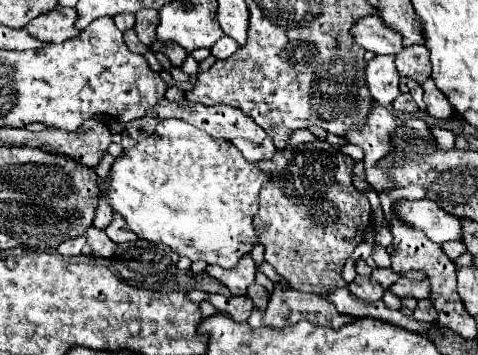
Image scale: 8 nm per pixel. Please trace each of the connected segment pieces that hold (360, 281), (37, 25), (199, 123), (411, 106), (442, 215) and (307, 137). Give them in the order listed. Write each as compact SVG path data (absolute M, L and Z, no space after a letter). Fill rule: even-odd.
M356 277L348 289L364 301L378 301L382 299L382 293L384 293L380 283L374 281L372 277Z
M56 7L48 13L38 15L34 21L30 21L24 29L44 43L62 43L76 35L74 31L76 21L76 9L72 7ZM70 25L70 27L68 27Z
M162 99L158 101L158 105L154 105L154 109L150 109L142 119L134 119L130 123L126 123L126 129L134 129L134 139L144 139L150 135L148 129L154 129L158 125L158 121L162 119L168 119L168 117L174 117L174 119L182 119L202 131L206 131L210 137L218 137L218 139L234 139L234 137L242 137L242 139L248 139L256 145L260 145L264 139L266 139L266 131L252 119L248 117L244 111L236 109L236 107L230 107L230 105L214 105L214 107L206 107L206 105L198 105L198 103L172 103L168 99Z
M402 93L400 97L396 97L396 99L392 101L392 109L414 113L414 111L418 109L418 105L416 105L416 101L412 99L412 95L410 95L410 93Z
M398 199L392 209L398 219L418 231L424 231L424 235L438 245L462 237L460 219L440 209L432 199Z
M299 129L292 133L289 138L289 145L296 147L303 144L312 143L318 140L308 129Z

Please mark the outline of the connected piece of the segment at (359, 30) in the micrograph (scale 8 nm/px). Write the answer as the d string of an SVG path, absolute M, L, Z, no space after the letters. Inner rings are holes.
M372 15L360 17L352 25L350 35L360 47L376 55L396 55L402 49L402 37L398 37L394 29L390 29L388 25L382 25L382 21L378 21L378 17L372 17Z

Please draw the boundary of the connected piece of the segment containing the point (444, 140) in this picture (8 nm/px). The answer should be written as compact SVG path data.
M434 127L432 133L434 133L436 143L438 143L442 149L452 149L452 147L454 147L454 137L456 137L454 131L444 129L444 127Z

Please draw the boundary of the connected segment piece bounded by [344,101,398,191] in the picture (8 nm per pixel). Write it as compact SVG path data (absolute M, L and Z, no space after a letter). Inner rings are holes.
M372 103L372 109L366 117L366 123L360 127L350 129L344 139L352 145L358 145L364 153L364 165L366 165L366 179L372 189L384 191L392 189L390 181L386 181L386 173L378 169L378 161L390 153L392 143L390 143L390 133L398 125L398 119L392 115L392 111L380 103Z

